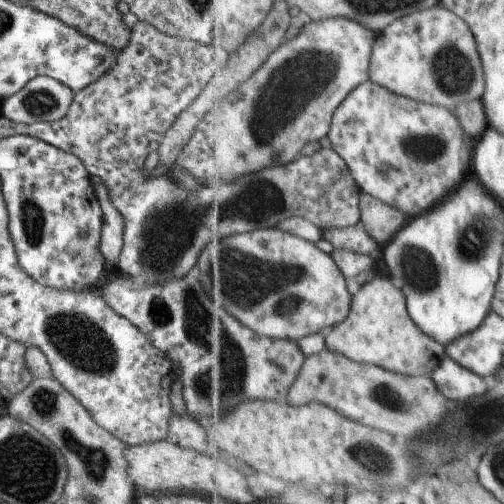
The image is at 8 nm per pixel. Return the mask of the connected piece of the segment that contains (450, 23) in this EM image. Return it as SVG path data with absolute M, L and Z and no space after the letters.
M443 4L416 11L414 14L399 18L385 31L378 33L375 53L373 54L371 80L413 99L448 107L458 112L462 104L480 100L487 93L487 74L478 40L466 20L462 20Z

